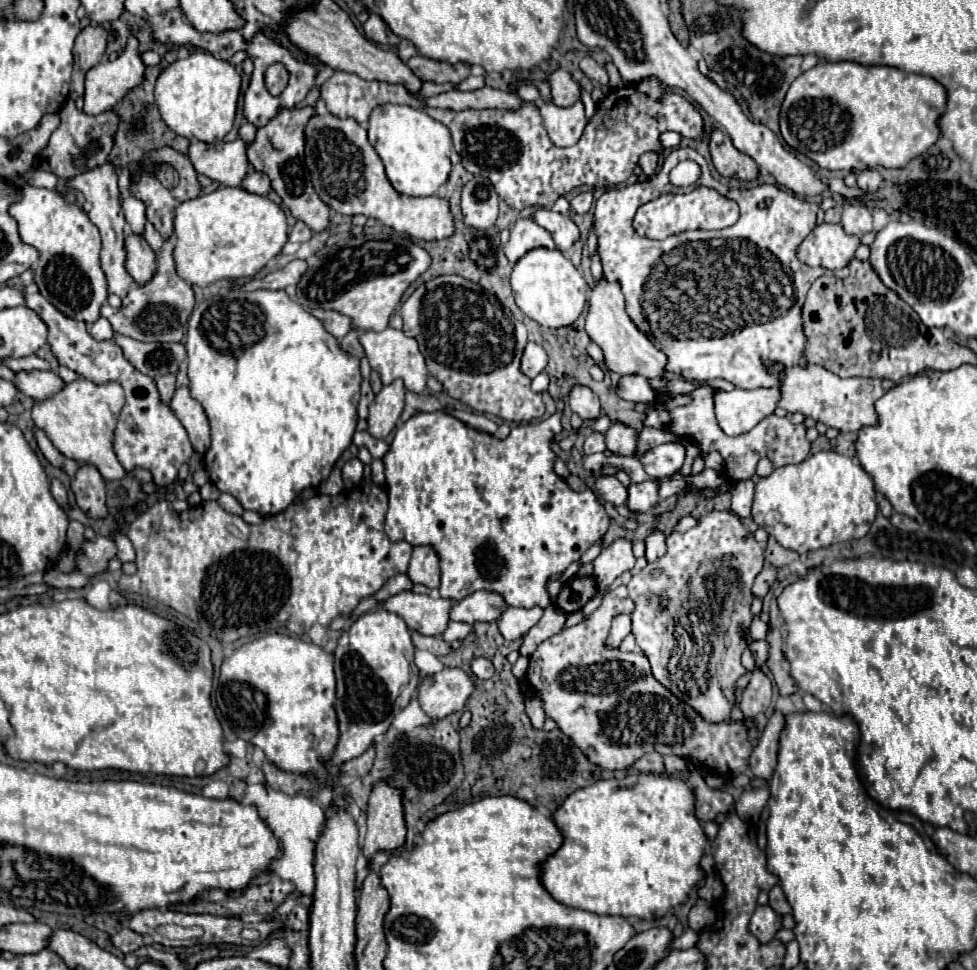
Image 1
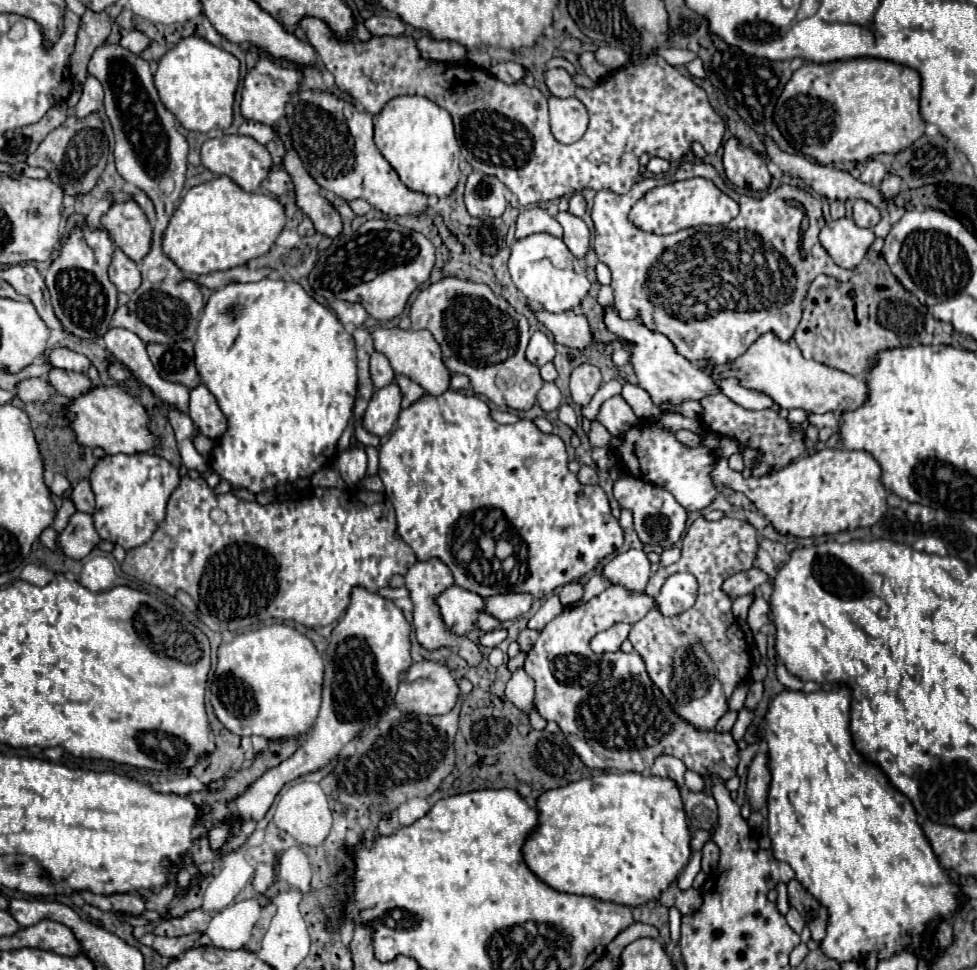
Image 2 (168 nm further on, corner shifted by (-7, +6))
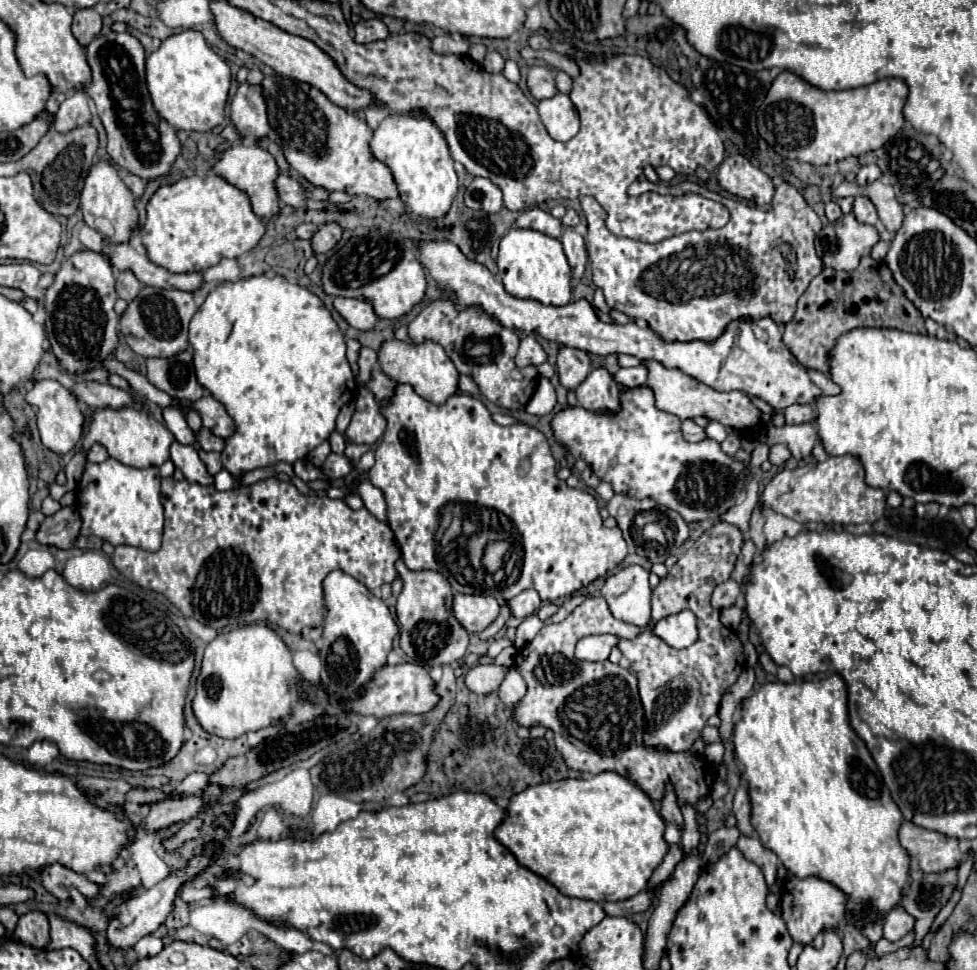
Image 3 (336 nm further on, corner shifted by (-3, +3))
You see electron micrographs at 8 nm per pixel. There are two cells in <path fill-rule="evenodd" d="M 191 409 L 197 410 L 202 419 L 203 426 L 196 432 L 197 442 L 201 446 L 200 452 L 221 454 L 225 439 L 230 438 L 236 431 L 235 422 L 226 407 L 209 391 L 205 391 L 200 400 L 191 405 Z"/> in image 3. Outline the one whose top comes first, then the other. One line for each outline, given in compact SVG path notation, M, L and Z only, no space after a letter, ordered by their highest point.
M205 391L200 400L191 405L191 409L197 410L204 427L220 438L228 439L236 431L235 422L224 404L216 400L209 391Z
M204 425L199 428L197 433L197 442L201 446L200 452L216 452L221 454L225 447L225 439L212 434L209 428L205 428Z

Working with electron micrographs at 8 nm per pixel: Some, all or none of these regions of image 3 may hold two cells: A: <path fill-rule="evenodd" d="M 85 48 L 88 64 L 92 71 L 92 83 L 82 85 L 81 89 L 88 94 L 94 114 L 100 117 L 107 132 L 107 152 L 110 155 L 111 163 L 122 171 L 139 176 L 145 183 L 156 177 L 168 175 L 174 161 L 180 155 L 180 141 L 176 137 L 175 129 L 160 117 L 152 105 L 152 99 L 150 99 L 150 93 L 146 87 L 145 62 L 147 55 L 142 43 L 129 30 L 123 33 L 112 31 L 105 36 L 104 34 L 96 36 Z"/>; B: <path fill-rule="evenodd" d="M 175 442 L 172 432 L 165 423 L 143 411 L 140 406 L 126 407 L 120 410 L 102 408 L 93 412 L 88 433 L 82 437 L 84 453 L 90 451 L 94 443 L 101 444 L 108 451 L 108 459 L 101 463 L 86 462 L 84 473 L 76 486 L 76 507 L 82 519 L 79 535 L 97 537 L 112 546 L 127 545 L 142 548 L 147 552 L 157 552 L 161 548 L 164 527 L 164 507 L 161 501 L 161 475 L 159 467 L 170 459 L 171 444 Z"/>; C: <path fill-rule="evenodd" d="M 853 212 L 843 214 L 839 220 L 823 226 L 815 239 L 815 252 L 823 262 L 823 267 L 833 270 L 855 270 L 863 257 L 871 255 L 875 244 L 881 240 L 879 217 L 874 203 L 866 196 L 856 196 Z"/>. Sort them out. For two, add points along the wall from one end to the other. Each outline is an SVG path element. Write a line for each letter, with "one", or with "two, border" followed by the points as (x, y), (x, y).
A: one
B: two, border (109, 457), (115, 457), (123, 463), (134, 467), (158, 467)
C: two, border (853, 212), (855, 217), (862, 223), (877, 226)

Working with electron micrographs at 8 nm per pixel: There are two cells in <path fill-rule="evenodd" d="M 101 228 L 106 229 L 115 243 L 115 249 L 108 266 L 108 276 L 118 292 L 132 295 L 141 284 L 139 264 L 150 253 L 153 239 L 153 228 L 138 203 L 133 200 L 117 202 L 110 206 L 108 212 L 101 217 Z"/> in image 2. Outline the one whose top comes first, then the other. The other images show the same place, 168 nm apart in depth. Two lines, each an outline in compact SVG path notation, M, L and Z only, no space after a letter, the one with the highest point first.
M133 200L118 201L101 218L101 228L108 231L115 246L136 264L141 264L150 253L153 228L138 203Z
M115 246L107 272L110 281L113 285L116 285L118 292L132 295L140 287L139 264L132 261L118 246Z

